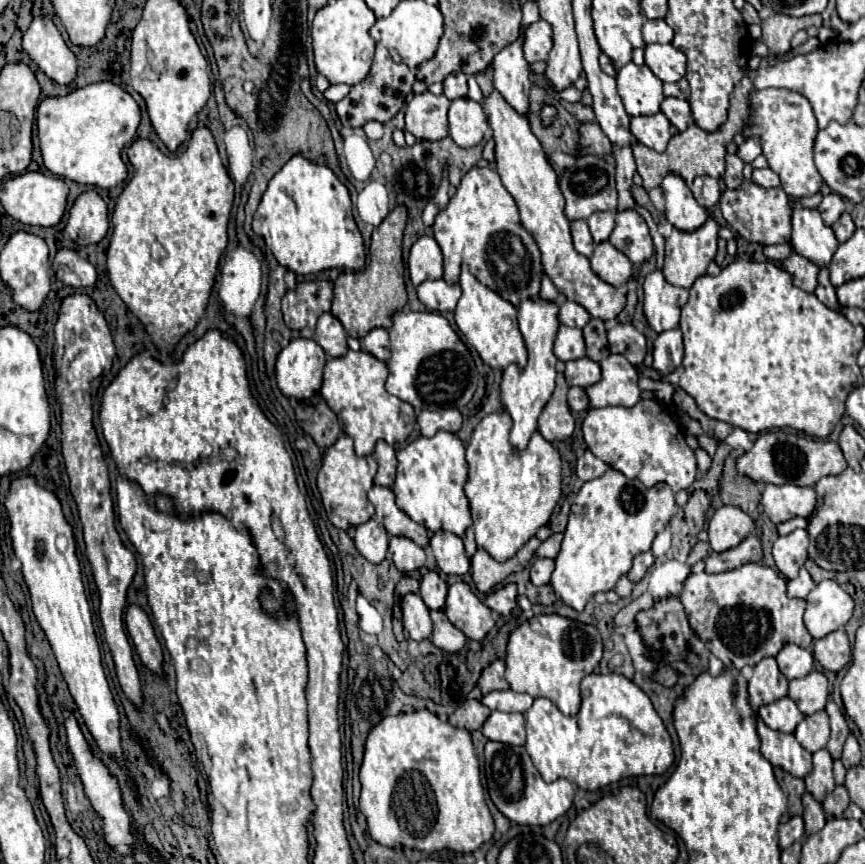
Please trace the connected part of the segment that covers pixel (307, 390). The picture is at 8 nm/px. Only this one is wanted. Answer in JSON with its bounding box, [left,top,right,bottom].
[277,338,325,398]

